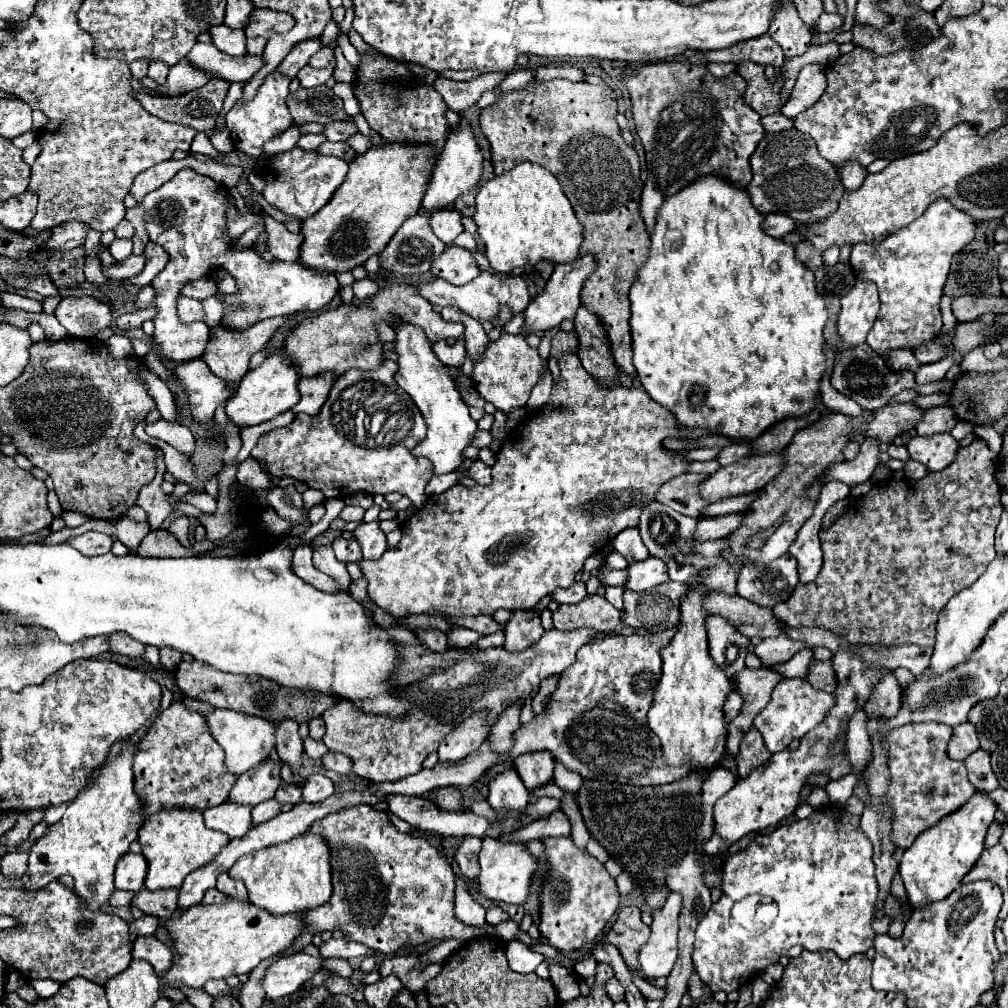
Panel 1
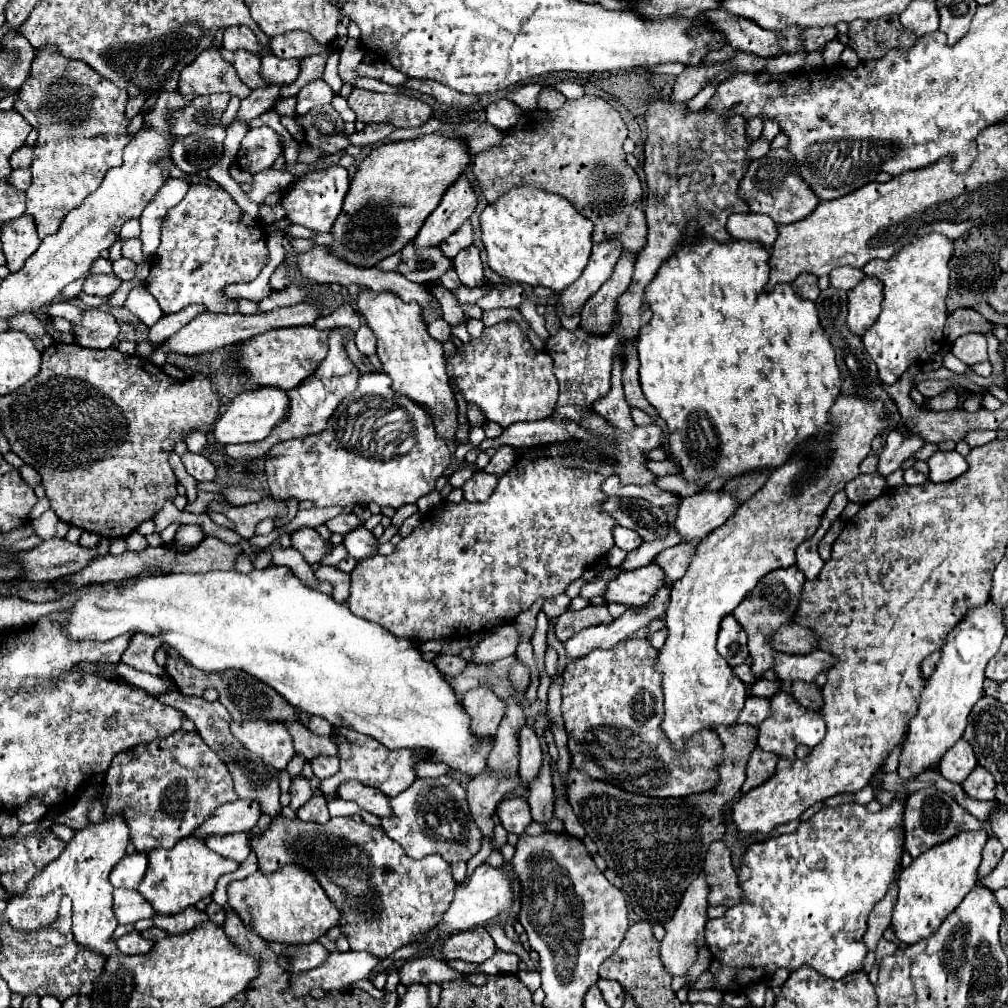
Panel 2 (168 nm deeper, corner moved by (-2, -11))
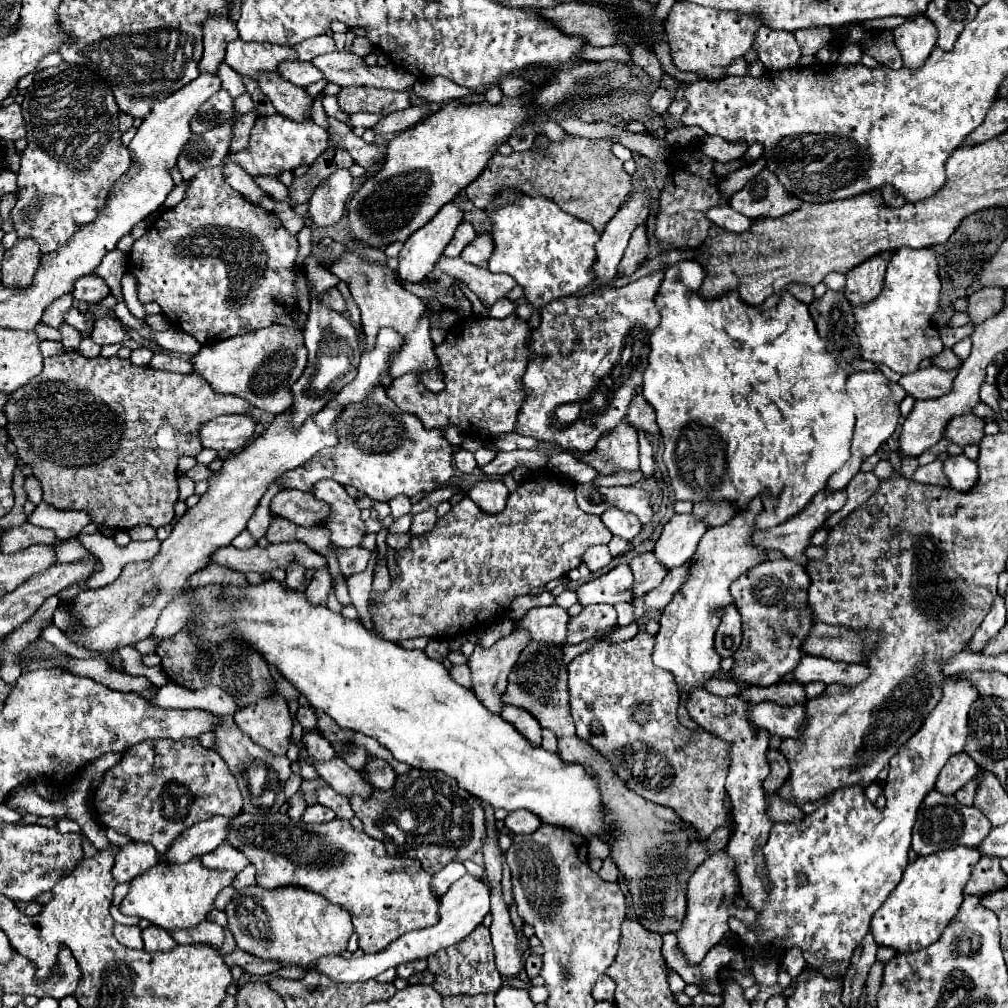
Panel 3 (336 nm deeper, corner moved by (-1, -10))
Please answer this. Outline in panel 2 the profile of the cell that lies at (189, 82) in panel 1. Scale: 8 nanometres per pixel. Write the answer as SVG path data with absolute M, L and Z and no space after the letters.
M208 47L202 51L194 63L190 63L182 73L180 73L180 95L196 93L196 95L210 95L210 93L232 93L238 95L240 99L246 99L252 89L246 87L234 67L220 57L218 47Z

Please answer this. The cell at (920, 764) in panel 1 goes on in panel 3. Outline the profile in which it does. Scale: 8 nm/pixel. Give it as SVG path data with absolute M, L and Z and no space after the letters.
M931 790L917 810L917 822L913 828L913 850L919 856L927 856L953 846L977 846L989 834L991 822L975 806L963 806L955 796L945 796L939 790Z

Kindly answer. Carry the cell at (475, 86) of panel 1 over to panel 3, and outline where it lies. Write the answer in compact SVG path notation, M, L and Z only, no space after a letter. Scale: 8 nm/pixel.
M331 52L313 58L313 66L323 70L327 82L349 86L375 86L391 90L411 90L417 82L415 76L395 66L367 66L363 58L351 52Z

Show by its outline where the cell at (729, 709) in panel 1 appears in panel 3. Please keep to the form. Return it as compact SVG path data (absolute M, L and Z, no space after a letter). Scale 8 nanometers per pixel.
M761 702L761 704L749 704L751 708L751 720L753 726L763 726L763 730L769 730L769 734L777 734L781 738L797 738L799 726L805 720L805 706L791 706L783 708L773 702Z

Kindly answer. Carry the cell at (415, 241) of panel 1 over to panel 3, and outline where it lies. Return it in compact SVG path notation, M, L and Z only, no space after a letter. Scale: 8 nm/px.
M441 256L437 260L435 270L441 270L443 274L449 274L451 278L461 280L473 294L479 296L483 306L491 308L497 300L505 298L509 290L517 286L509 274L493 274L487 268L479 268L473 264L463 262L461 258L445 258Z

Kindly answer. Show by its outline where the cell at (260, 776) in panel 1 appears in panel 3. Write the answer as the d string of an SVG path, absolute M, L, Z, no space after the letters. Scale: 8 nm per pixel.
M217 816L193 824L177 838L177 842L171 844L169 852L165 852L163 858L169 862L187 862L193 856L203 856L215 850L219 844L225 842L225 834L229 834L229 820L233 818Z

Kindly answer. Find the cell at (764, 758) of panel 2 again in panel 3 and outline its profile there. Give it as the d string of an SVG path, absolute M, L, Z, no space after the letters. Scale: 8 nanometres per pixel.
M767 750L767 762L769 762L769 776L763 782L763 788L767 794L773 794L789 776L789 766L785 756L779 750Z

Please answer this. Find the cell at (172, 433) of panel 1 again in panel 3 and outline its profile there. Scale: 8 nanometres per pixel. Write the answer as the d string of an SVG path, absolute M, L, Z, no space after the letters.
M195 464L191 470L187 470L187 476L193 480L193 482L199 482L199 480L207 480L211 476L211 468L205 466L205 464Z

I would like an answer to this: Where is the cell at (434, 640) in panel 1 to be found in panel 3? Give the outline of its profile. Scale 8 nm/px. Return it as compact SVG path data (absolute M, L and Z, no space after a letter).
M463 664L463 666L451 666L449 674L451 674L451 678L453 678L455 682L459 682L461 686L465 686L465 688L471 686L471 672L469 672L467 664Z

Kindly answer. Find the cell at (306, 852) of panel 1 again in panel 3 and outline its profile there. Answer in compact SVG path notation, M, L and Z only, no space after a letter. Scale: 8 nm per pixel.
M257 884L235 892L225 908L229 928L241 950L281 960L283 966L313 968L323 954L341 954L353 932L351 916L323 896L301 886L281 886L279 890L261 890Z

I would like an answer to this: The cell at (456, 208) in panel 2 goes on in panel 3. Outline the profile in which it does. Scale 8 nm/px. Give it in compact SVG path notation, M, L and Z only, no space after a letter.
M449 202L449 206L443 206L421 230L417 230L415 234L411 234L407 238L407 242L403 244L403 250L399 254L399 278L407 280L407 282L421 282L425 276L429 276L429 272L433 270L433 264L439 260L439 256L443 254L445 246L449 244L449 240L453 238L457 226L463 220L463 210L459 204Z

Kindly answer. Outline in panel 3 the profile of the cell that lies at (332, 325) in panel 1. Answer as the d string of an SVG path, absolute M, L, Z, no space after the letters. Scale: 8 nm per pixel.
M273 324L263 330L255 330L227 340L217 340L213 344L205 344L191 358L191 364L195 372L203 376L215 392L241 396L261 410L279 414L291 402L289 386L303 374L307 366L303 330Z

